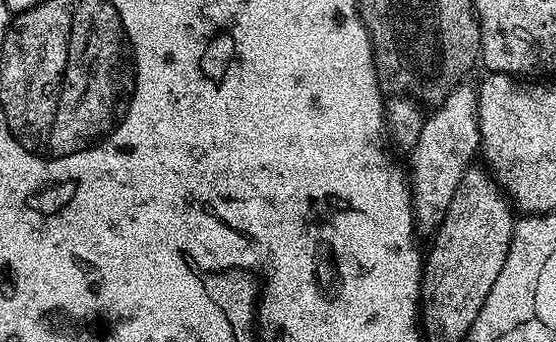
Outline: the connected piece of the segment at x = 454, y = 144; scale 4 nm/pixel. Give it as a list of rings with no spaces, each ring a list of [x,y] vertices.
[[[463,82],[438,105],[426,119],[424,128],[413,149],[410,149],[410,195],[413,202],[414,223],[418,229],[432,233],[446,216],[452,195],[472,165],[473,156],[480,151],[478,130],[477,92],[474,85]]]

